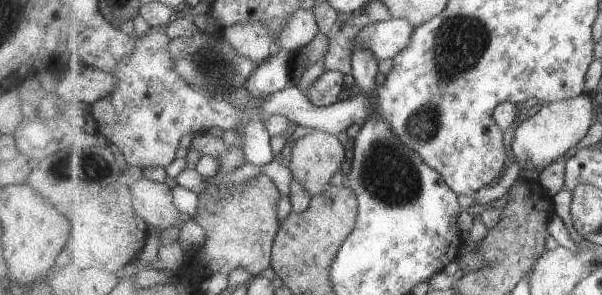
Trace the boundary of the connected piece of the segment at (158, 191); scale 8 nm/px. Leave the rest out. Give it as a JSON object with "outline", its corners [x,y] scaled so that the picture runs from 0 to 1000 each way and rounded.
{"outline":[[[233,607],[219,627],[221,692],[246,766],[272,780],[282,766],[301,773],[309,739],[289,695],[286,644],[266,617]]]}

